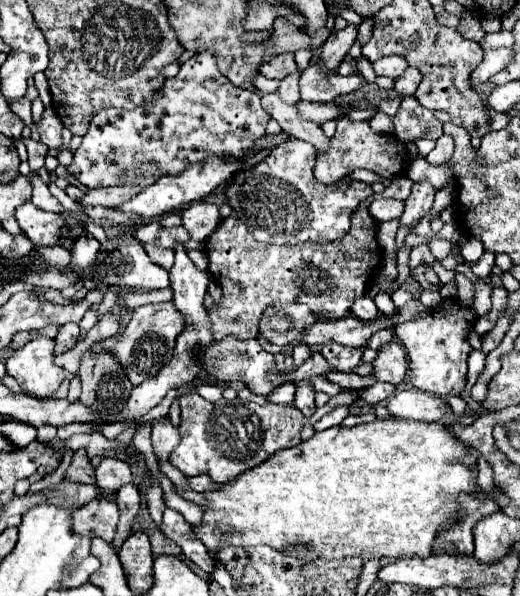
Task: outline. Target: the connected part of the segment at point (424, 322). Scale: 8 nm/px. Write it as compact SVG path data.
M444 299L436 311L424 315L424 319L412 319L394 327L396 337L402 341L408 353L408 375L416 389L434 395L460 395L468 373L468 355L472 351L468 333L478 319L476 311L464 305L460 299Z

